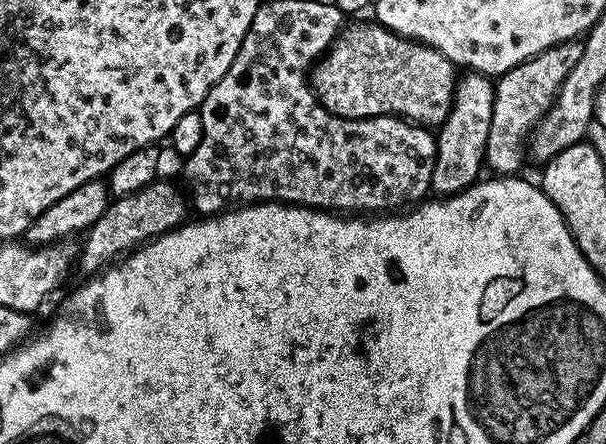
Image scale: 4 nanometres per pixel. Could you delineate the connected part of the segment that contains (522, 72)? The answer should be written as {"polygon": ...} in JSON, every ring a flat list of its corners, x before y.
{"polygon":[[572,40,569,42,559,42,556,46,550,46,549,48,545,48,541,53,537,56,533,56,529,60,525,60,521,64,517,64,510,70,509,72,505,72,504,74,498,75,497,81,495,82,495,99,493,100,493,122,489,124,489,138,487,140,487,157,485,159,485,166,488,171,492,175,495,176,515,176,520,173,519,170,523,166,523,154,525,158,525,147,528,145,531,129,539,123,545,116,545,112,550,108,553,104,553,100,557,96,557,92,561,88,561,84,565,84,565,76,569,76,569,72,573,72,573,68,577,68,577,64,581,60,581,56,583,55,583,43,579,40]]}

